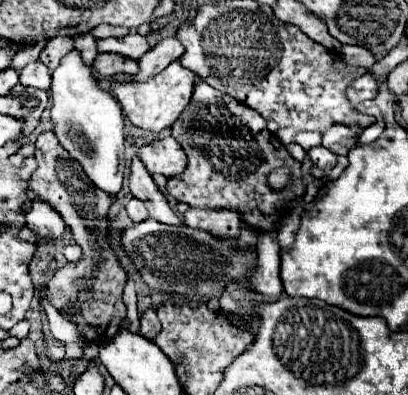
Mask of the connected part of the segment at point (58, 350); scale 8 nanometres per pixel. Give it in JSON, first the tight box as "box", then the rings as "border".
{"box":[47,341,65,361],"border":[[[47,341],[47,357],[53,361],[59,361],[65,357],[65,347],[59,341]]]}

